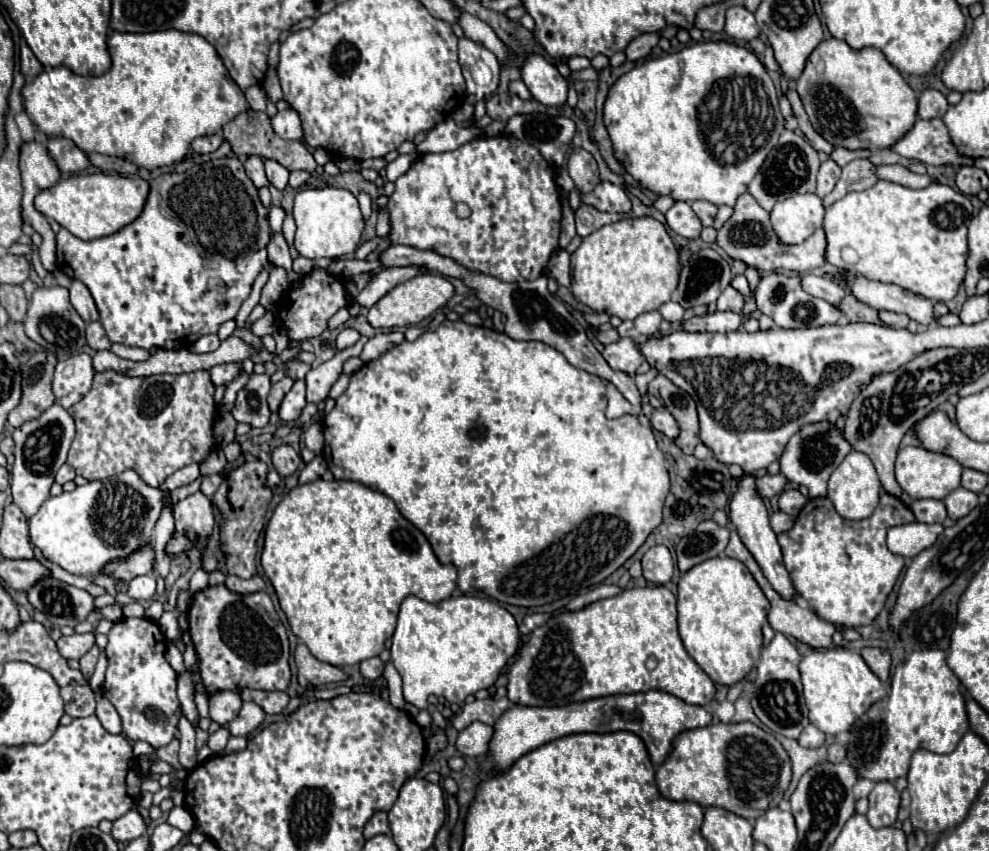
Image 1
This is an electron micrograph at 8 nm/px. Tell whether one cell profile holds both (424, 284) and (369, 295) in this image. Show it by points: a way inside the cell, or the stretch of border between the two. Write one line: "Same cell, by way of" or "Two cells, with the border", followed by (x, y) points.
Two cells, with the border (368, 309), (380, 301), (388, 291), (400, 285), (400, 283), (405, 283), (428, 271)

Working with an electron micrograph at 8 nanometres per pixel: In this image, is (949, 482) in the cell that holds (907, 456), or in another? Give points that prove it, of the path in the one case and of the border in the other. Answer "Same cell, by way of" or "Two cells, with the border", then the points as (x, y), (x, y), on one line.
Same cell, by way of (926, 466), (932, 481)

